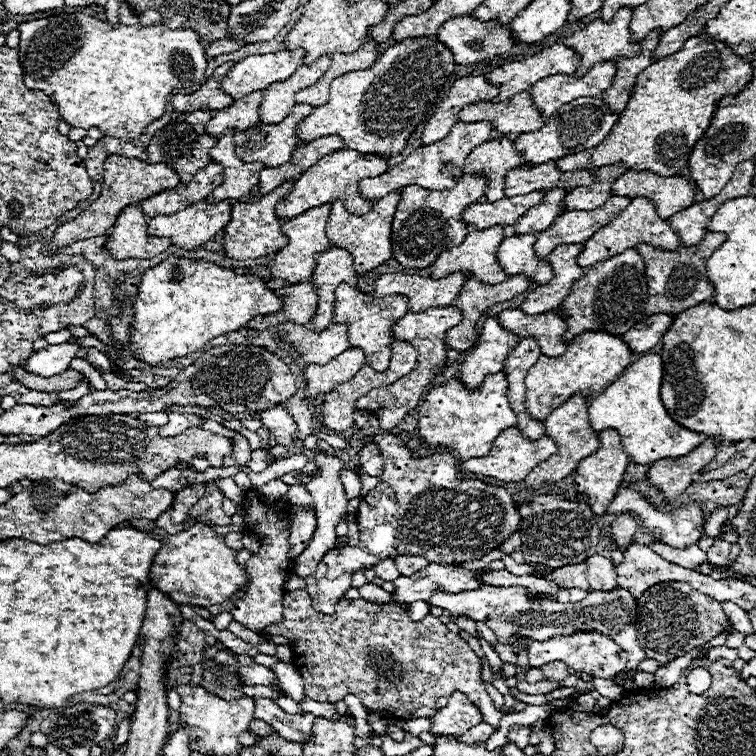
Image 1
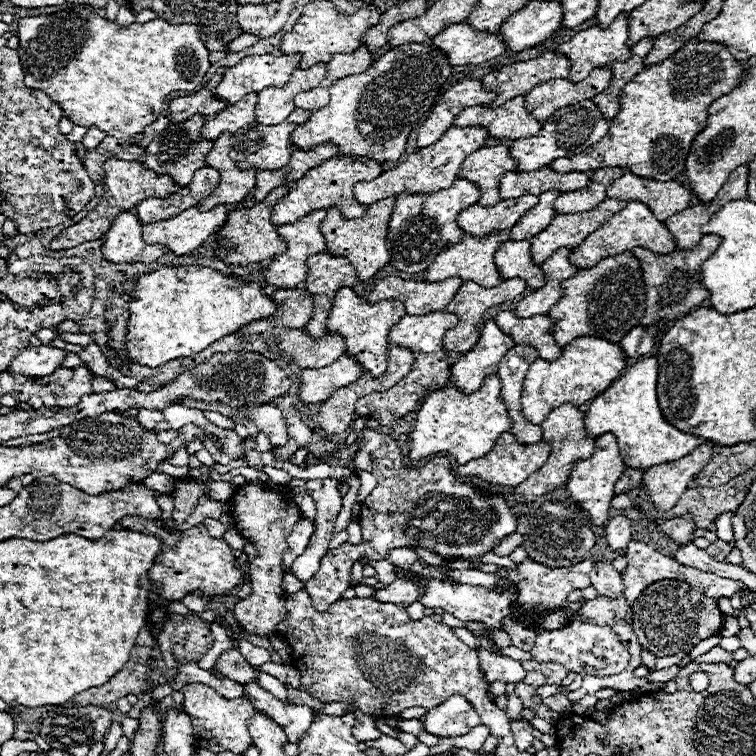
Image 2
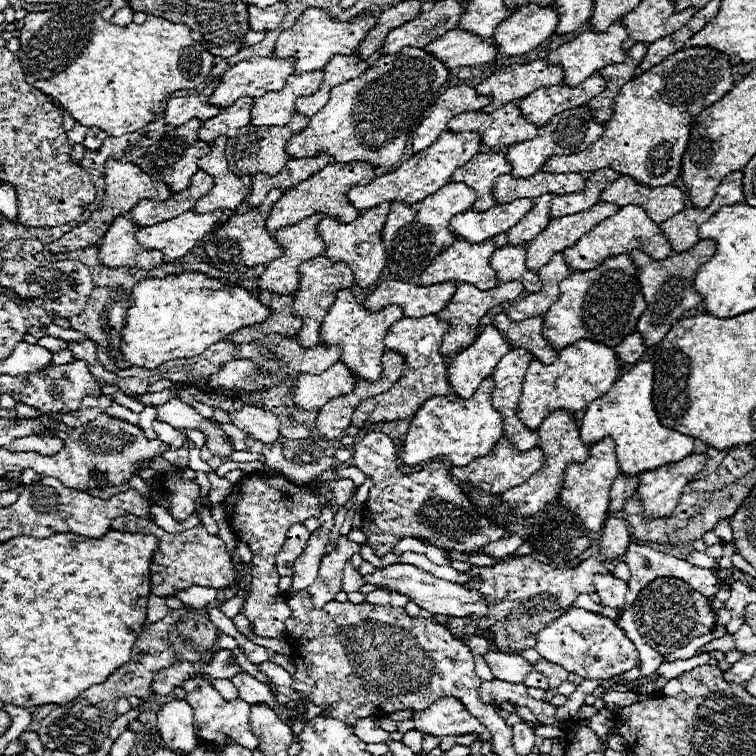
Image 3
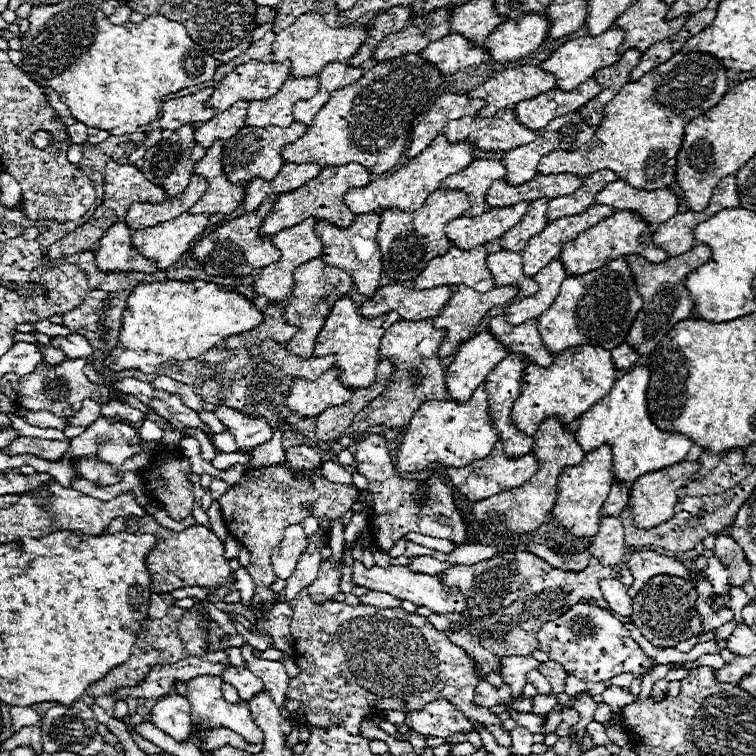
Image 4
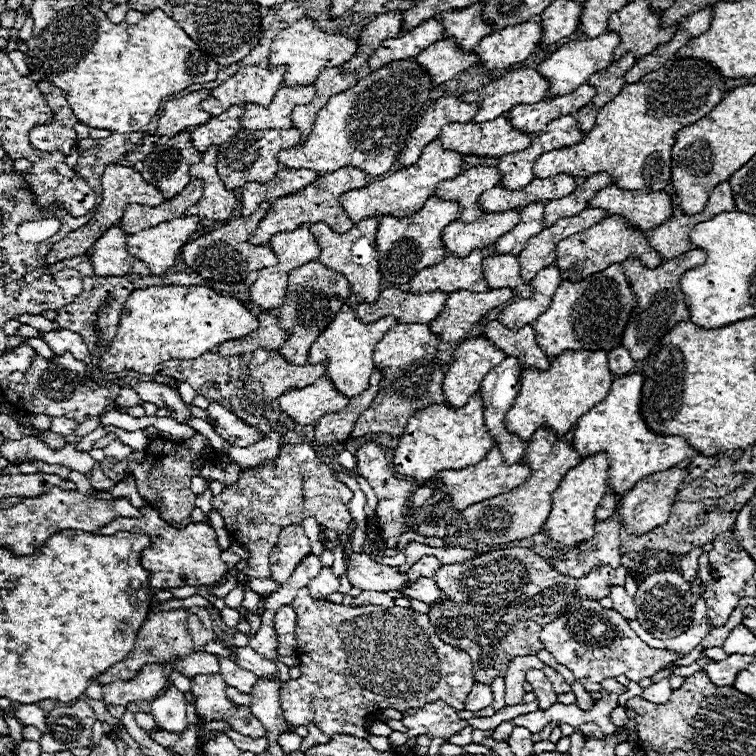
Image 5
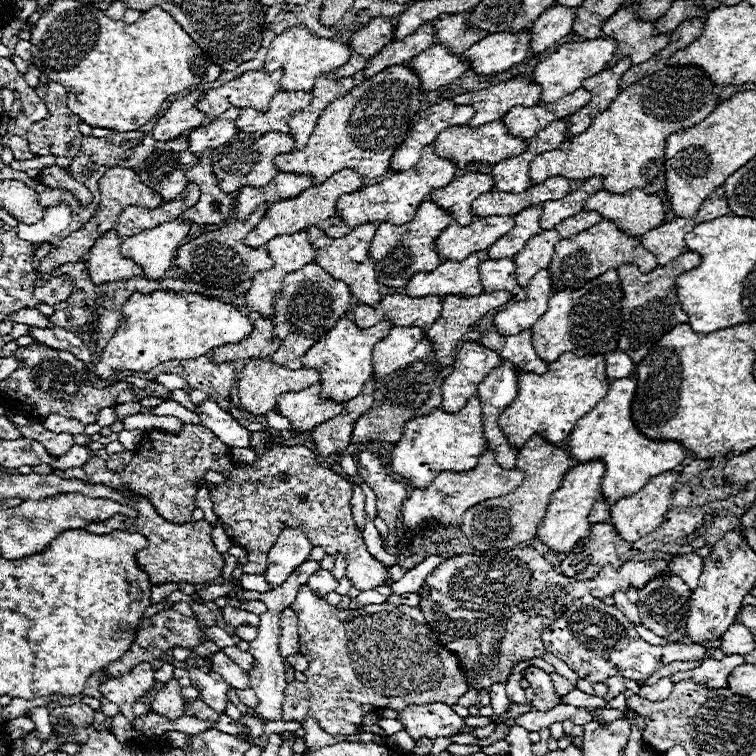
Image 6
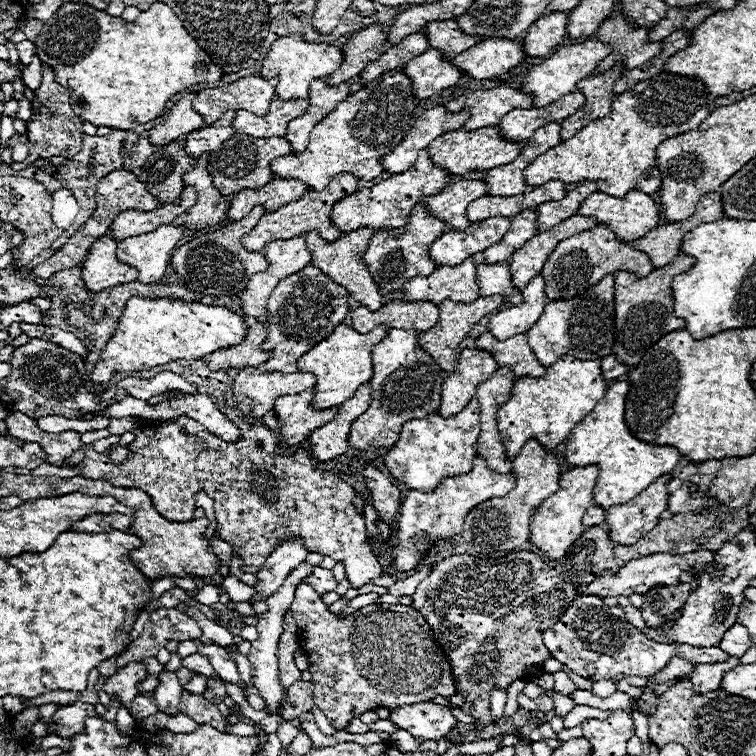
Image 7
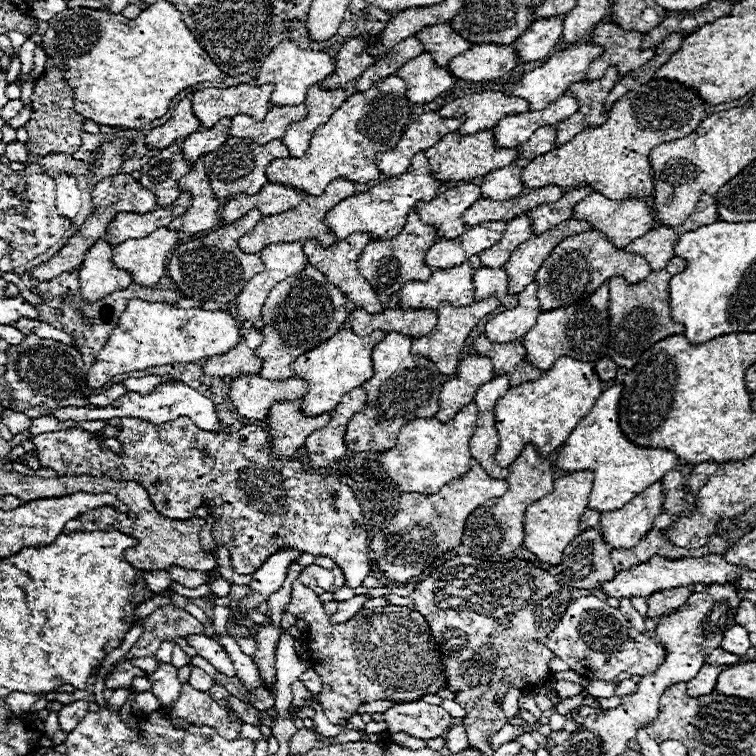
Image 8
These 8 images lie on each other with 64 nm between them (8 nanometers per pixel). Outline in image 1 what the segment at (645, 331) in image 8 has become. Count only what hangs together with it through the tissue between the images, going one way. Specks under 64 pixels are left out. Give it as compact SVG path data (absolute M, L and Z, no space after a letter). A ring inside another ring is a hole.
M708 232L706 238L692 246L680 246L680 250L652 250L652 246L636 246L636 252L644 258L646 264L646 280L648 280L648 302L646 302L646 316L652 314L668 314L676 318L680 312L698 306L712 298L714 288L706 278L706 262L714 254L718 246L726 242L726 234Z

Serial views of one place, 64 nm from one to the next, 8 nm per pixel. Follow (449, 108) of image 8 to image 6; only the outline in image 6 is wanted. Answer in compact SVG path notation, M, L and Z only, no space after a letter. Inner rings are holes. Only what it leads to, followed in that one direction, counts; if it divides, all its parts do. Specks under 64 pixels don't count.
M518 76L516 80L500 82L490 88L468 92L452 98L458 106L472 106L474 118L468 126L484 126L488 122L500 120L514 106L536 106L540 100L540 86L532 84L528 78Z

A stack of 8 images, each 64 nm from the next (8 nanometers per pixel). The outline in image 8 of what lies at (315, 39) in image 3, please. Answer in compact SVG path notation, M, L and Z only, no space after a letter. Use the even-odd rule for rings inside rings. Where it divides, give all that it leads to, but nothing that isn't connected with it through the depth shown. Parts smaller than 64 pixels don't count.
M280 42L264 60L256 82L260 86L264 84L274 84L274 92L270 96L270 104L272 106L298 106L304 102L306 92L310 86L320 84L328 74L332 74L334 70L334 58L324 54L324 52L316 52L316 50L304 50L298 48L292 42Z

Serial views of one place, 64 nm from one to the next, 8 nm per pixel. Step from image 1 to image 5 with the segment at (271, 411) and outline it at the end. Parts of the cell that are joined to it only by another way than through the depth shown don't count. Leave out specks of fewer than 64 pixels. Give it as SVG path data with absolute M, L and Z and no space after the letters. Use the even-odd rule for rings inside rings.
M210 402L206 412L210 416L210 424L212 424L214 432L220 434L232 446L246 448L264 438L264 434L260 430L244 424L236 414L232 414L230 410L226 410L224 406L220 406L216 402Z

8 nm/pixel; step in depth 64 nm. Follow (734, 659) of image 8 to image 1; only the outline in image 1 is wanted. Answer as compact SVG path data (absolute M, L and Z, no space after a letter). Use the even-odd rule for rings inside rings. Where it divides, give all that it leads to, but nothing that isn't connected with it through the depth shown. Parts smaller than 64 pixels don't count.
M590 630L590 632L574 632L570 636L552 636L548 640L534 640L528 648L528 658L530 666L538 668L548 662L564 662L568 668L574 668L576 672L586 672L590 676L598 678L612 678L614 674L622 672L628 660L628 654L606 634Z

